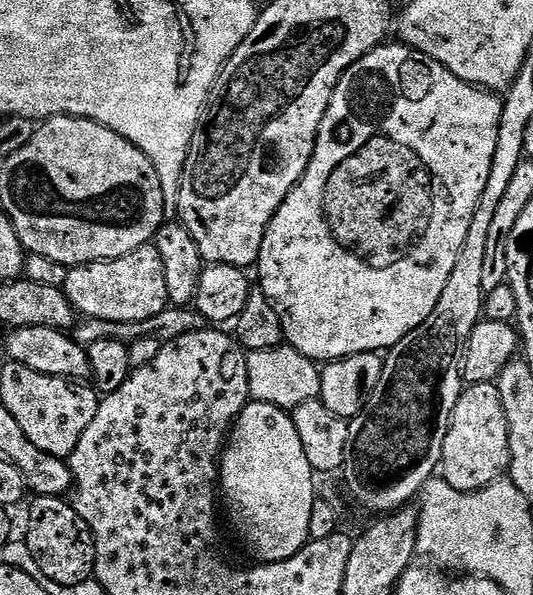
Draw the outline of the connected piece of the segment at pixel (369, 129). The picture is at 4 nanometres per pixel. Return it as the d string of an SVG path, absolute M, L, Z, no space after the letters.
M386 43L378 47L378 49L372 49L367 55L363 55L363 59L351 63L351 67L347 67L347 71L339 79L339 83L333 92L331 103L323 115L323 123L317 132L317 146L313 152L311 163L307 167L303 179L291 190L285 202L279 207L277 214L271 219L271 223L265 232L261 254L257 257L255 272L257 272L258 279L261 280L261 285L259 285L260 292L265 293L271 303L271 307L275 307L275 315L279 315L281 326L285 332L285 341L292 345L294 349L299 350L304 357L309 357L312 361L318 363L338 361L340 357L350 357L360 353L388 351L393 346L398 345L408 333L415 331L415 327L422 325L431 315L431 311L435 311L435 307L439 303L439 295L443 295L443 287L447 287L447 279L455 268L455 259L459 259L459 251L463 251L463 239L467 239L467 227L471 227L471 215L475 215L475 207L479 203L479 195L483 195L483 187L487 187L487 175L491 175L491 159L495 159L495 143L499 139L502 98L496 92L482 89L476 85L469 85L466 81L459 80L451 70L443 67L438 61L431 59L425 53L419 52L418 49L411 49L404 43L396 44Z

